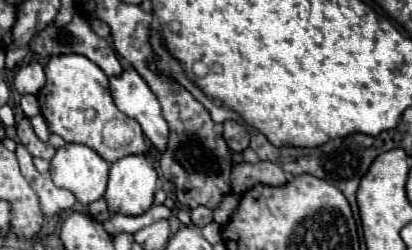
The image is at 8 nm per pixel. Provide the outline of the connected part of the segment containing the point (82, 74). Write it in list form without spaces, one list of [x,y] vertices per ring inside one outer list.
[[[61,54],[61,56],[53,56],[47,62],[45,74],[47,74],[47,84],[39,90],[37,100],[41,106],[41,114],[45,116],[49,130],[53,134],[59,134],[65,142],[79,142],[97,150],[97,154],[101,154],[101,158],[105,158],[109,164],[113,164],[117,158],[123,158],[127,154],[147,152],[147,144],[143,140],[145,136],[139,128],[135,128],[135,140],[123,150],[113,150],[103,144],[101,130],[105,122],[113,118],[127,120],[127,116],[119,112],[119,108],[115,106],[109,88],[109,78],[97,64],[93,64],[89,58],[81,54]]]

